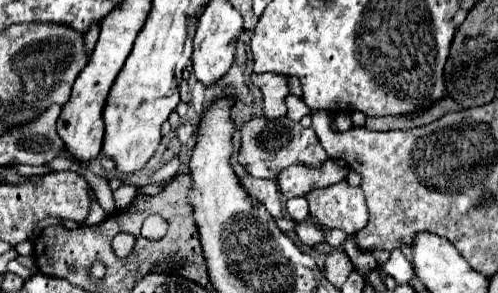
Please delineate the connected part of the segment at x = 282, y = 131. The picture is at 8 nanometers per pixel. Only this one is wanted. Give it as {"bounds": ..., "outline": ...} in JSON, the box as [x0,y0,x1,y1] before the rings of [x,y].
{"bounds":[238,117,326,179],"outline":[[[252,117],[248,123],[242,127],[242,145],[238,151],[238,161],[244,165],[248,171],[252,171],[254,177],[264,177],[264,179],[276,179],[276,175],[292,165],[292,163],[306,163],[306,165],[320,165],[324,163],[326,151],[322,149],[316,133],[308,127],[302,129],[300,123],[286,121],[286,117],[270,121],[266,117]]]}

